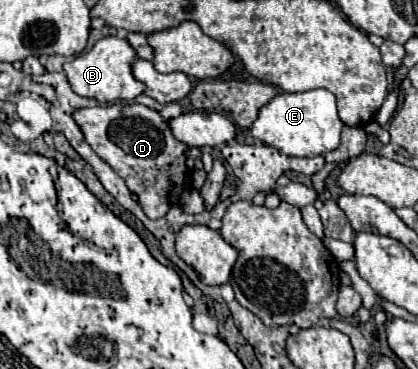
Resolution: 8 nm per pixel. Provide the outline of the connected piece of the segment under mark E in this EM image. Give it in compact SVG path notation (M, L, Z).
M312 89L304 93L278 93L260 109L250 133L254 139L276 147L286 155L316 157L338 147L342 127L344 123L336 111L336 97L328 89Z

